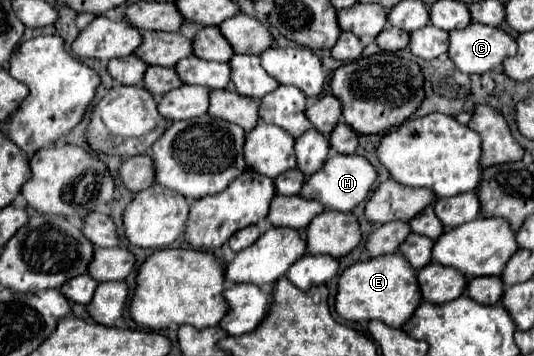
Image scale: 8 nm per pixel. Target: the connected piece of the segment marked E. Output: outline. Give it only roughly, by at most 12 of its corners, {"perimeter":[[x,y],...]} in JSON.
{"perimeter":[[400,252],[346,268],[334,308],[402,328],[420,304]]}

